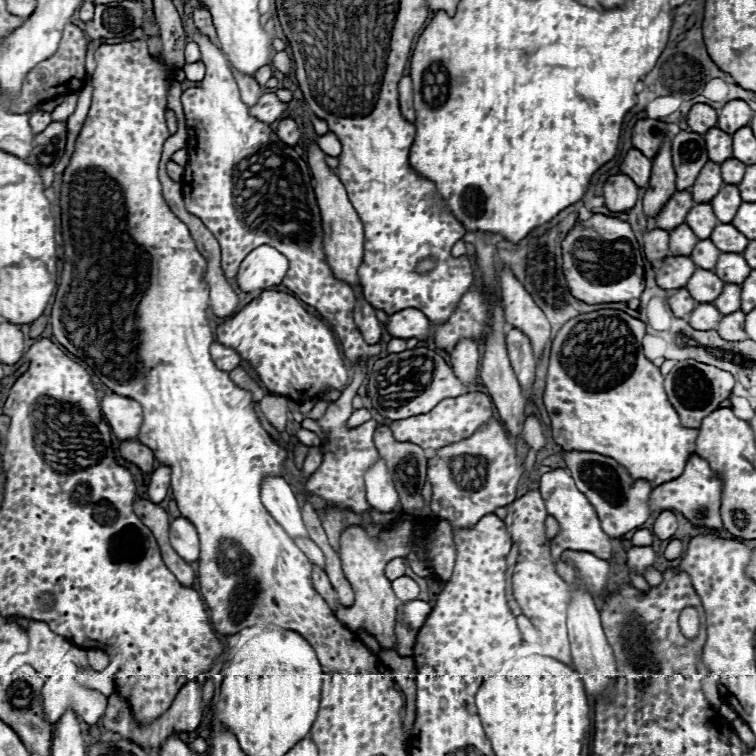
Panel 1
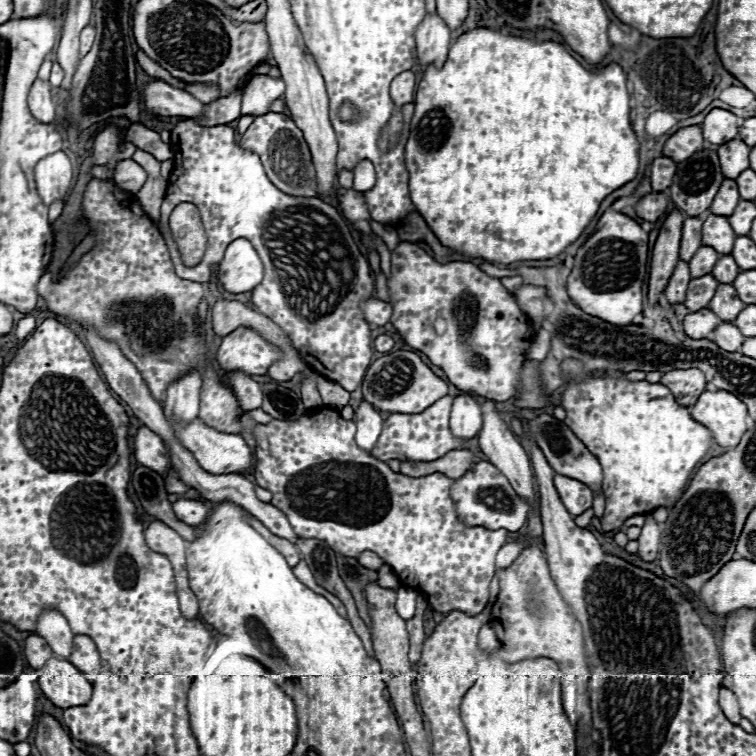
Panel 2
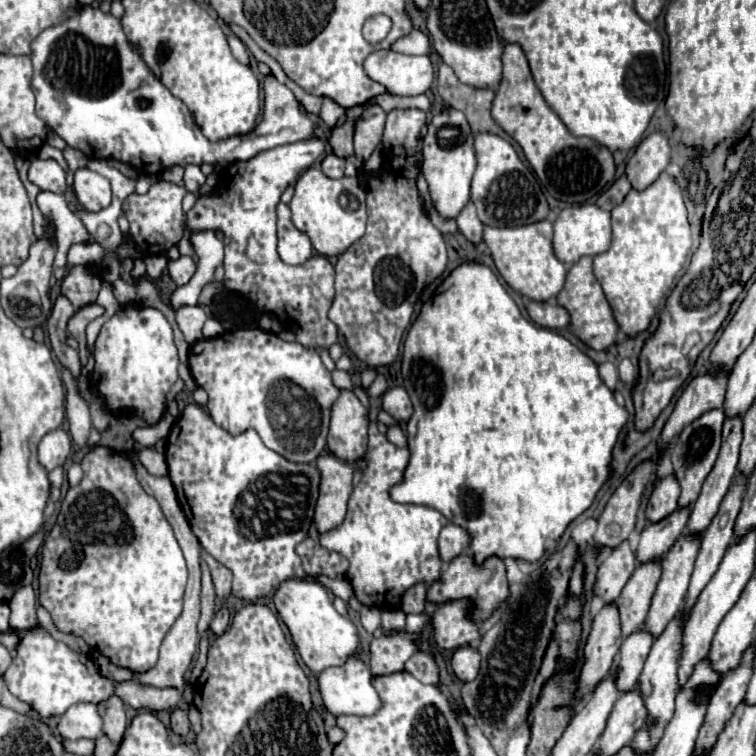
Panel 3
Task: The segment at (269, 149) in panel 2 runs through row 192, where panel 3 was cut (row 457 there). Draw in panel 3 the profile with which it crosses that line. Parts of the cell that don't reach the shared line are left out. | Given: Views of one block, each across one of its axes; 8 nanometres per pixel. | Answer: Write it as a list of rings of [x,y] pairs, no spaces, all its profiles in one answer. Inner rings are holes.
[[[260,328],[226,332],[218,338],[200,340],[190,346],[190,372],[200,388],[208,392],[208,412],[216,424],[232,432],[234,436],[254,428],[262,442],[296,462],[314,462],[326,448],[330,410],[340,388],[334,386],[332,374],[324,368],[316,350],[308,350],[296,342],[284,342],[272,332]]]

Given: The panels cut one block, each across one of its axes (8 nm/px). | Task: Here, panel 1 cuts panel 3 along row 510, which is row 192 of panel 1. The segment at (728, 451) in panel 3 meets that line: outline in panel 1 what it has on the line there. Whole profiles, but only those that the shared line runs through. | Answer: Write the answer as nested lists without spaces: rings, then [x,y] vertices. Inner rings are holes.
[[[708,160],[708,164],[704,164],[704,168],[700,170],[700,176],[696,178],[696,184],[692,186],[690,192],[694,202],[710,202],[722,186],[724,186],[724,180],[720,176],[720,166]]]

